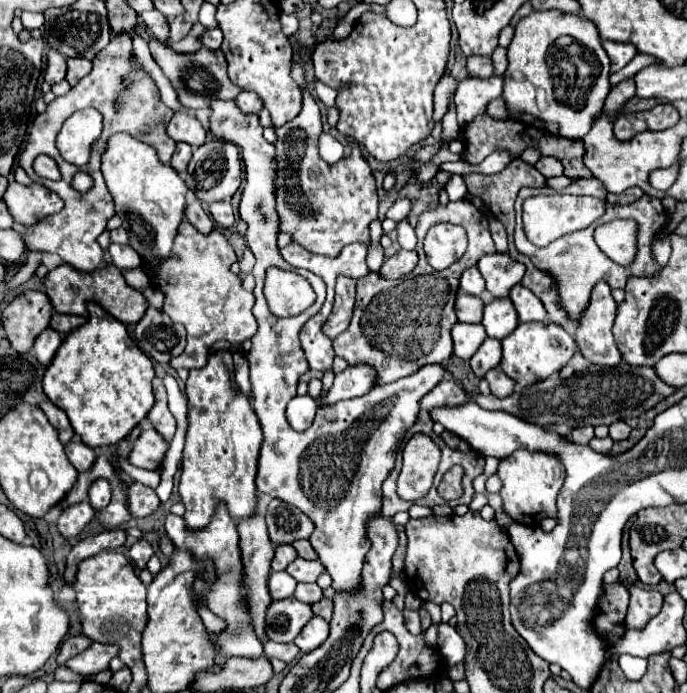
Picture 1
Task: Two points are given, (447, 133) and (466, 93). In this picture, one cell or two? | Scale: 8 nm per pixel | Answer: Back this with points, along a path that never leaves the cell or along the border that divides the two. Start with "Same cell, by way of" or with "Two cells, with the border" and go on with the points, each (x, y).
Two cells, with the border (453, 96), (453, 100), (455, 101), (455, 106), (457, 109), (457, 120), (460, 129)

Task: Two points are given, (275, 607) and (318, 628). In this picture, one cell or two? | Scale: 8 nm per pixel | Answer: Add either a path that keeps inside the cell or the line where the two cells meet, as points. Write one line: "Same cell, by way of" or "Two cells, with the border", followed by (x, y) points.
Two cells, with the border (294, 642), (294, 639), (300, 634), (300, 631), (304, 628), (304, 625), (306, 625), (306, 623), (314, 615)

